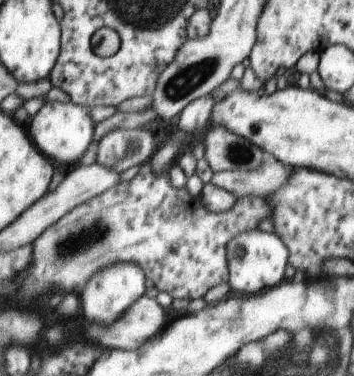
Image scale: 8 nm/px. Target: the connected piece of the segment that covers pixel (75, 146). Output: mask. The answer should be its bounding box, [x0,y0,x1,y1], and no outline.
[28,101,96,168]

